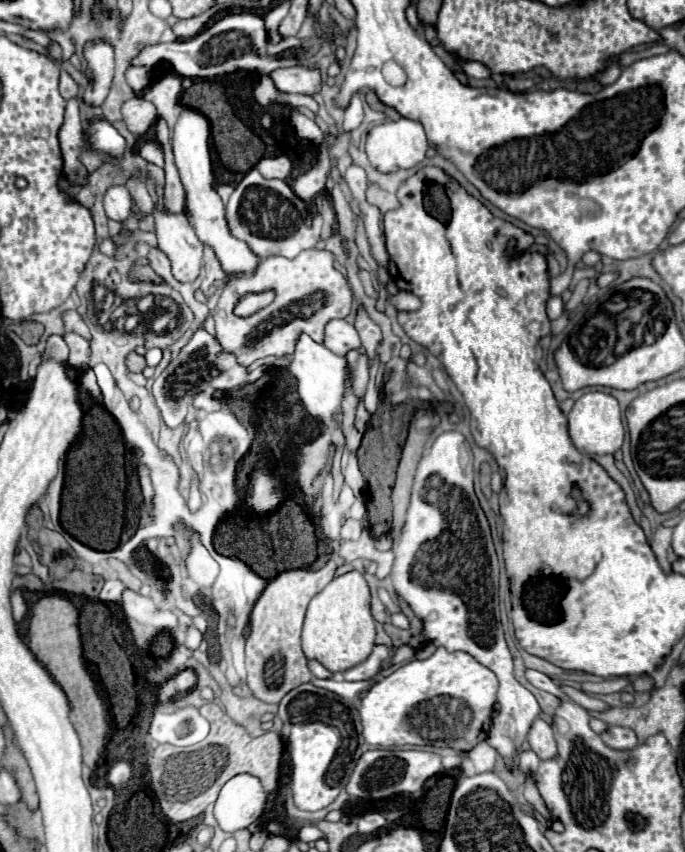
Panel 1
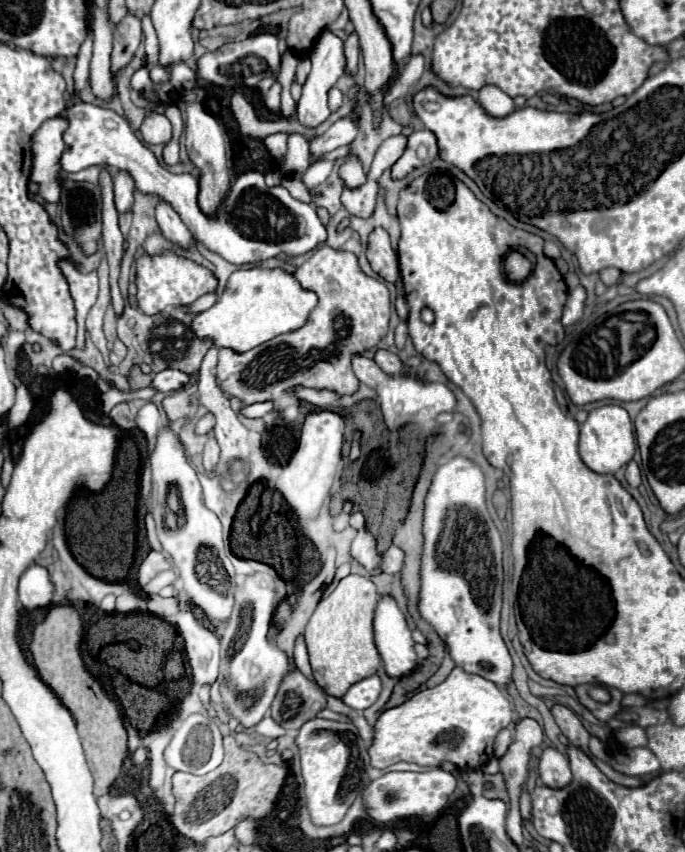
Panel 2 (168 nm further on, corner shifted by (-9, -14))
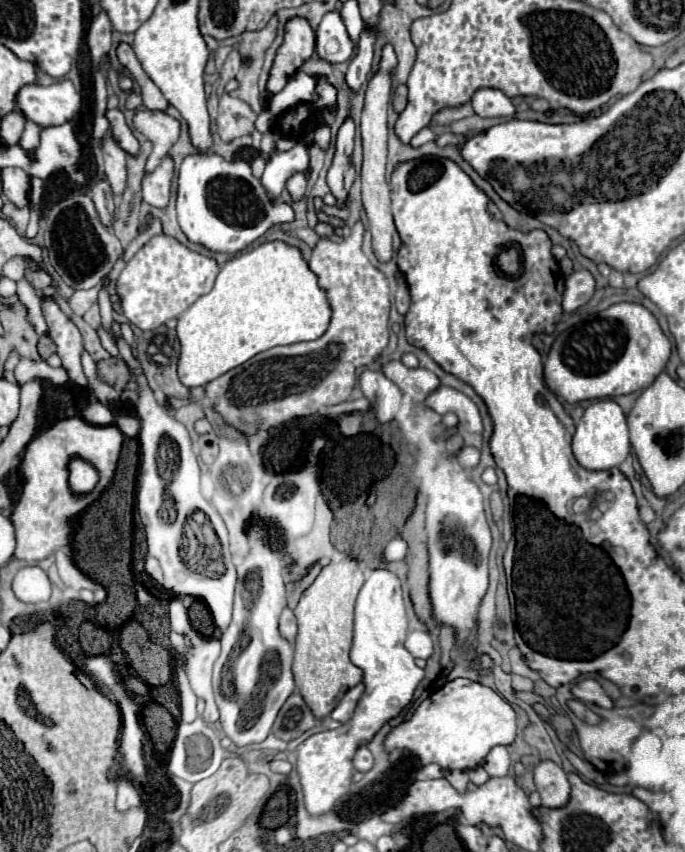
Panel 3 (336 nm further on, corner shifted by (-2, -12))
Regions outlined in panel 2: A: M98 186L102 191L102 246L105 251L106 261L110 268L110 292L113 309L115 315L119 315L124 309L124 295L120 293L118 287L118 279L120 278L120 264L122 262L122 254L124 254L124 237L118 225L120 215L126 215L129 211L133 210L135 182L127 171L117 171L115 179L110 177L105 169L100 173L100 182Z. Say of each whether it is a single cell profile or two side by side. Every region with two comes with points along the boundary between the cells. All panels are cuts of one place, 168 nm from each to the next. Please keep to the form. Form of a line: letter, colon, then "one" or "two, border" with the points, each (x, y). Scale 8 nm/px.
A: two, border (112, 179), (113, 203), (119, 215)

